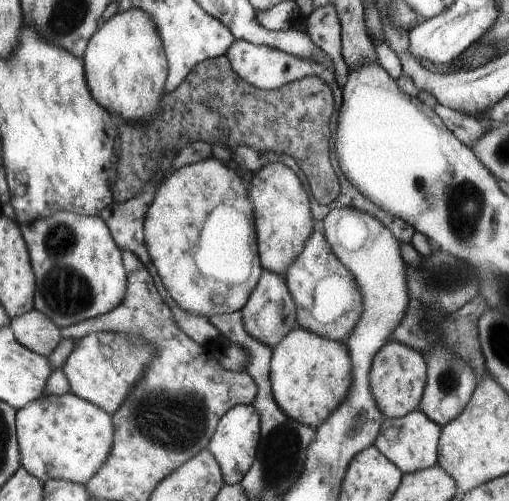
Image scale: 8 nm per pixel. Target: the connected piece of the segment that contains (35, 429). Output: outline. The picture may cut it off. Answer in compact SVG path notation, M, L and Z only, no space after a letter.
M73 393L37 397L18 411L22 467L45 483L51 479L85 485L107 461L113 447L111 414Z

